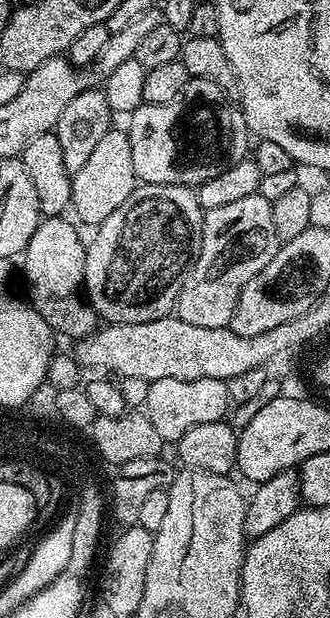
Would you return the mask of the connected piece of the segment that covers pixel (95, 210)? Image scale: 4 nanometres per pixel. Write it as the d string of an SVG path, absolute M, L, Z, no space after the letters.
M113 128L105 132L97 144L97 149L89 156L89 161L81 167L81 172L71 175L71 205L70 209L75 210L74 217L80 223L98 228L129 196L135 191L137 179L133 168L133 148L129 144L129 136L126 129Z

